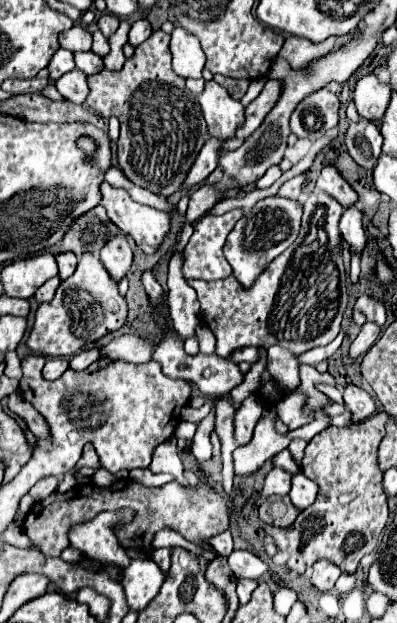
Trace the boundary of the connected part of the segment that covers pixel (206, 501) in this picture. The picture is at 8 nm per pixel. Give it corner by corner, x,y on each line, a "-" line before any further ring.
122,478
106,488
98,488
96,484
84,484
84,486
74,486
72,490
68,490
64,494
52,492
46,500
38,502
32,508
32,512
26,516
22,528
24,528
26,536
30,538
34,550
44,552
44,556
60,556
62,550
68,548
66,532
70,526
84,522
84,520
90,520
102,510
132,508
136,512
134,522
128,526
122,526
122,530
120,530
120,540
126,548
150,554
156,550
152,546
154,536
160,530
168,528
168,530
178,532
186,540
194,542
202,550
212,552
216,558
218,556
216,550
206,540
228,528
228,524
230,524
228,502
230,500
232,498
214,492
212,488
208,488
202,482
196,484
196,488
184,488
178,482
170,482
170,484
164,484
158,488
146,488
138,482
132,482
130,478

